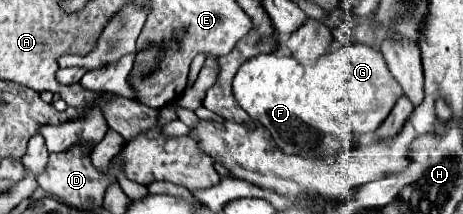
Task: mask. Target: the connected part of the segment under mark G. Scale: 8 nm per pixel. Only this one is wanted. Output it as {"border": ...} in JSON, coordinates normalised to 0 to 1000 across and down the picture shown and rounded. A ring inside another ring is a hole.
{"border":[[[747,210],[695,266],[678,313],[657,313],[657,388],[674,556],[691,584],[756,584],[765,631],[808,621],[868,444],[868,407],[842,360],[825,248],[795,210]]]}

